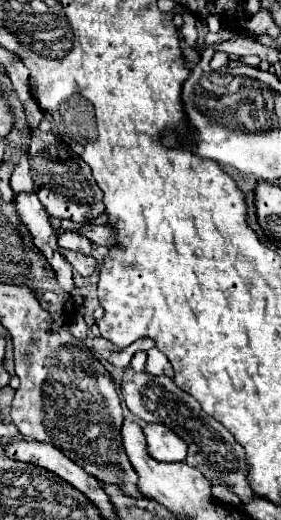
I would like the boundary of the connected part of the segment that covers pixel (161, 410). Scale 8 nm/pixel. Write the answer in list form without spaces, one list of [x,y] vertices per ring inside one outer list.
[[[131,369],[125,371],[123,383],[121,383],[121,393],[125,399],[127,409],[147,421],[147,423],[165,423],[175,435],[179,435],[187,445],[187,459],[189,467],[199,469],[213,485],[227,485],[243,503],[253,499],[253,491],[247,483],[245,475],[245,451],[243,447],[233,439],[233,435],[217,423],[213,417],[205,415],[197,399],[191,395],[185,395],[171,379],[167,377],[153,377],[145,373],[135,373]]]

